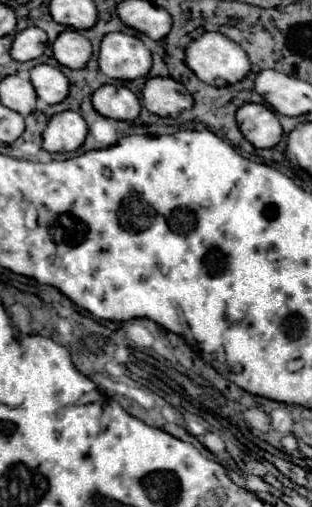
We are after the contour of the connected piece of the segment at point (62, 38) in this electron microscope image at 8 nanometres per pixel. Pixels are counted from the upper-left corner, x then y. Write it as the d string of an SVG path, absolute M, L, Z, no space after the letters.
M67 30L59 34L59 38L53 44L53 56L61 66L67 66L71 70L81 70L89 62L93 54L91 42L79 34L77 30Z

